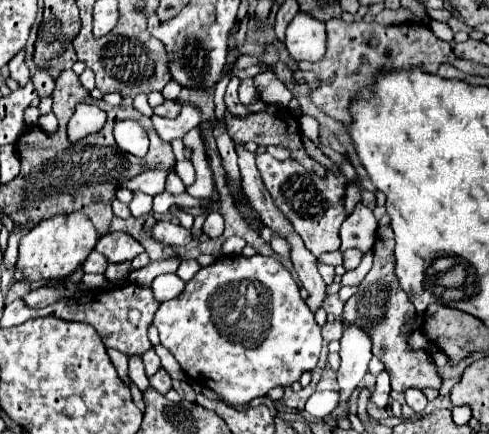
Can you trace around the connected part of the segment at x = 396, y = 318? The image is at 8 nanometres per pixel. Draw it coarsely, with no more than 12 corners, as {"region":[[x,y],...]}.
{"region":[[377,231],[373,269],[347,299],[391,389],[441,387],[403,327],[415,307],[395,275],[395,235]]}

